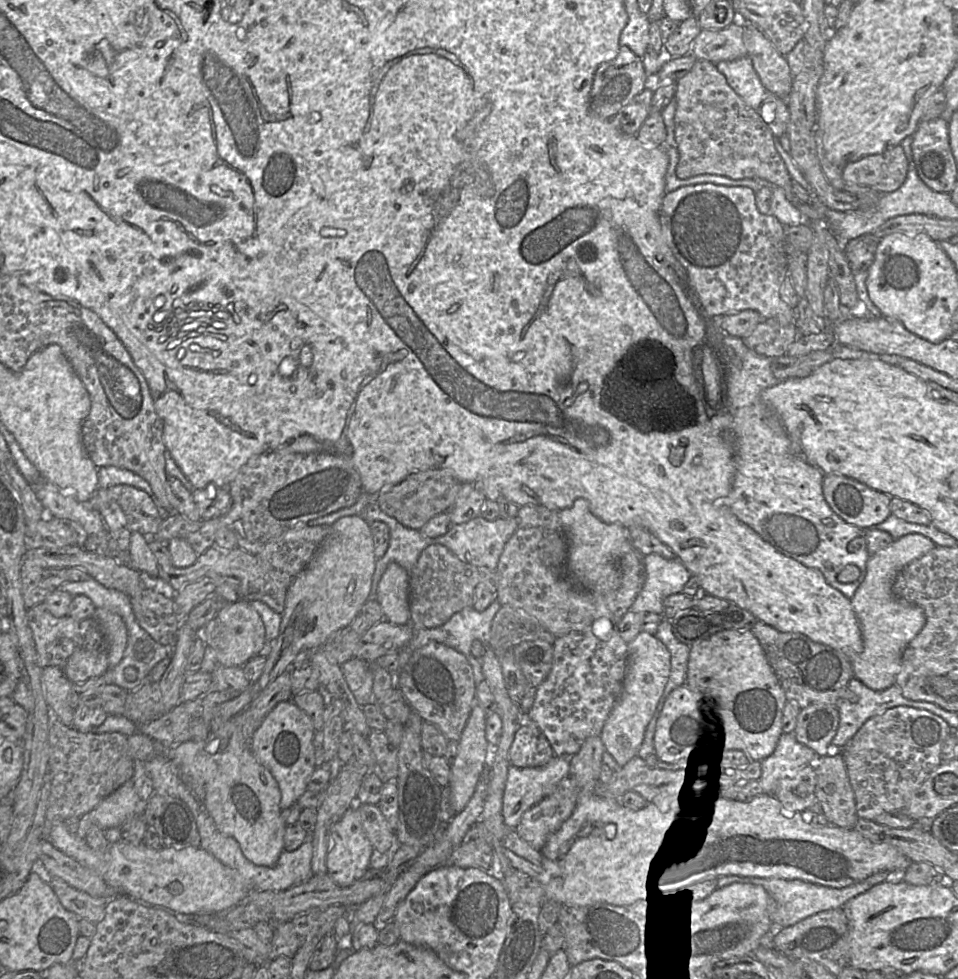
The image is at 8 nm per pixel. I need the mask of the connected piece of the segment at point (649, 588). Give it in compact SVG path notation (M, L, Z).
M652 553L643 557L646 578L643 588L629 610L663 614L666 597L681 593L691 574L680 559L665 559Z

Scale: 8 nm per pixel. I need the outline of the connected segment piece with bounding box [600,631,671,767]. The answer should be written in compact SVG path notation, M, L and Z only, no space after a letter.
M644 631L628 643L628 658L621 694L610 711L600 734L606 752L623 767L635 756L655 713L671 670L670 653L655 636Z

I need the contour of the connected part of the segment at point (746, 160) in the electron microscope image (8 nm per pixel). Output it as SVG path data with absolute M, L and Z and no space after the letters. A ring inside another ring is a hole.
M696 59L693 67L679 80L674 98L677 107L674 116L675 139L679 152L676 174L679 178L688 178L699 174L716 174L738 179L760 179L783 189L788 201L802 214L805 221L823 219L819 210L807 205L793 192L792 179L775 148L775 137L762 120L759 112L749 107L729 86L725 76L717 69L716 64Z

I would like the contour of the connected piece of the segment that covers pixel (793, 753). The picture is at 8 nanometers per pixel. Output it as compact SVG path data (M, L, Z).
M782 733L774 752L761 761L759 782L763 794L773 795L783 778L793 777L797 771L814 764L821 757L823 756L799 743L793 733Z

